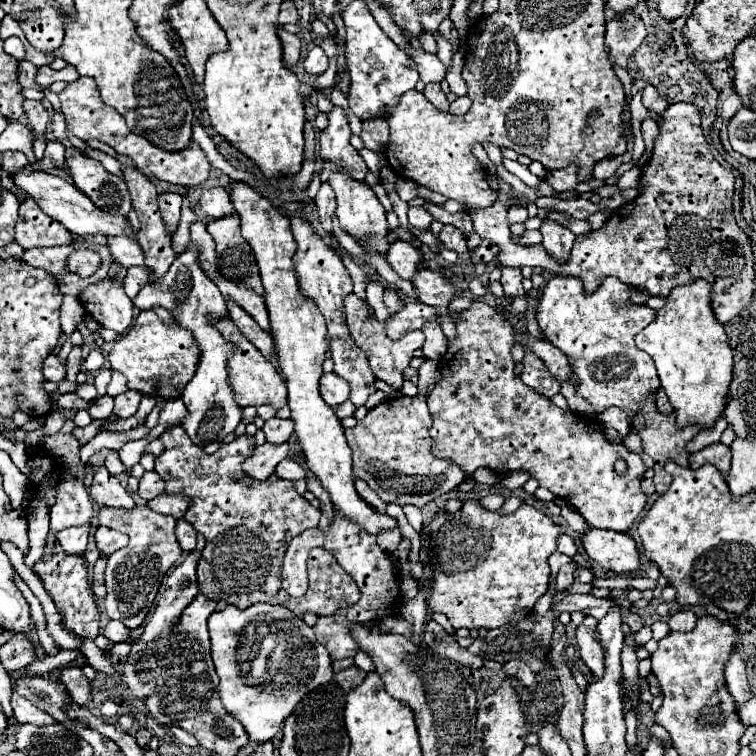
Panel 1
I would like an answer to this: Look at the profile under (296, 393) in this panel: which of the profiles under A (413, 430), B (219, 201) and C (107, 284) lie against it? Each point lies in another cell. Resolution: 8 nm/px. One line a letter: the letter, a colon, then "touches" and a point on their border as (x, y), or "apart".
A: touches (351, 453)
B: touches (230, 198)
C: apart

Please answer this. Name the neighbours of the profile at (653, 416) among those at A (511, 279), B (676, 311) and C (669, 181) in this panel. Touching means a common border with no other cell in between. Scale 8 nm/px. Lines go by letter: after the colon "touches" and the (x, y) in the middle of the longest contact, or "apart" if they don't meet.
A: apart
B: touches (645, 351)
C: touches (599, 281)

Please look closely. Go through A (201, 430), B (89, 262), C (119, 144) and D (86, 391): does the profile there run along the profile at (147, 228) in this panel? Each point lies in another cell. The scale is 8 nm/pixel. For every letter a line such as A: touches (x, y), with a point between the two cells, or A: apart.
A: touches (166, 270)
B: apart
C: touches (140, 171)
D: apart

